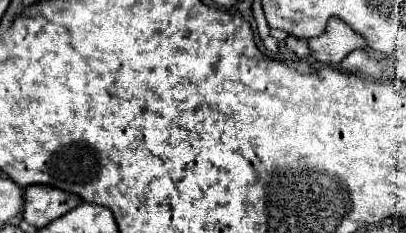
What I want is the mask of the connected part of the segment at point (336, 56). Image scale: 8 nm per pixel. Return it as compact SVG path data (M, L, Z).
M328 21L328 27L322 35L308 39L310 45L310 55L322 63L340 63L348 53L356 49L364 49L366 41L360 37L360 33L352 31L348 25L342 21Z

